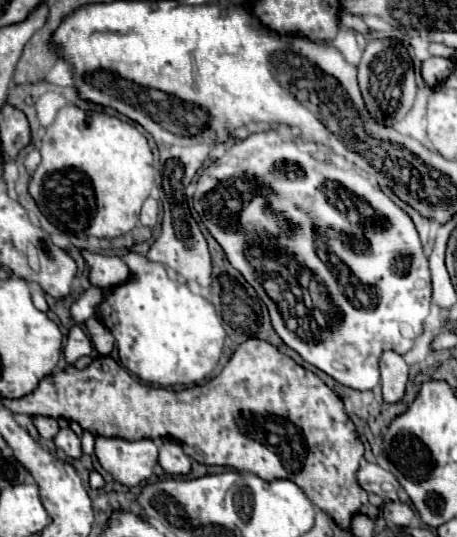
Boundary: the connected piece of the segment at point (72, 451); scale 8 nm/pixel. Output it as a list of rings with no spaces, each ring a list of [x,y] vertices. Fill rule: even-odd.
[[[61,429],[53,441],[57,449],[61,449],[67,457],[73,457],[73,459],[81,457],[81,441],[71,429]]]

